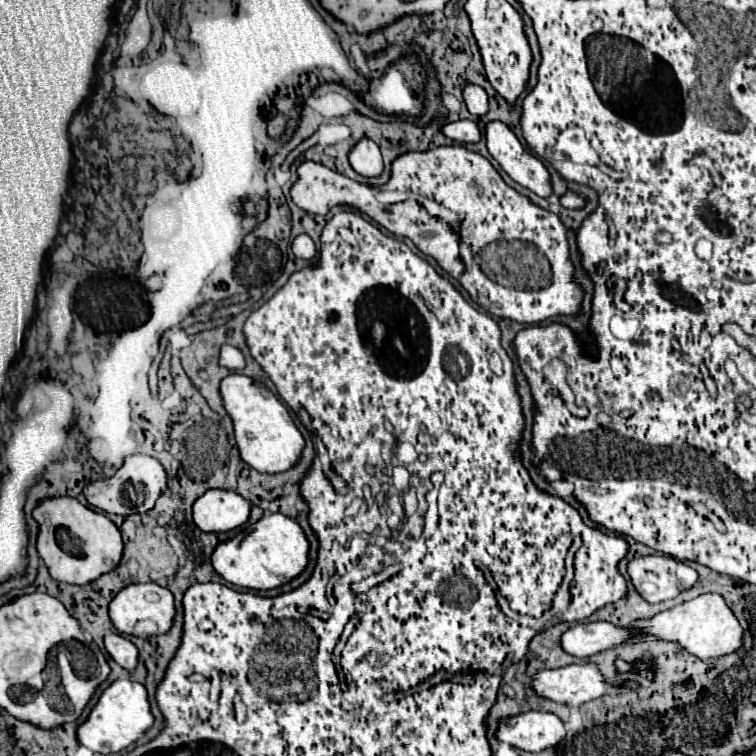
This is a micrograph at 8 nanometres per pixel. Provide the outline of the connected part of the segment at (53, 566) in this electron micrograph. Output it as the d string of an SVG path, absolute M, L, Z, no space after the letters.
M54 497L34 509L34 519L40 523L38 553L56 581L86 585L118 567L124 551L122 535L104 513L92 511L72 497Z

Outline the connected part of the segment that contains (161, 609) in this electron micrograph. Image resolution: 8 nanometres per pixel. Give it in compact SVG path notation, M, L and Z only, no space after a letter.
M156 583L130 585L130 587L122 589L110 603L110 619L112 619L114 627L122 635L134 635L134 637L142 637L142 639L168 633L172 627L174 615L176 615L174 595Z

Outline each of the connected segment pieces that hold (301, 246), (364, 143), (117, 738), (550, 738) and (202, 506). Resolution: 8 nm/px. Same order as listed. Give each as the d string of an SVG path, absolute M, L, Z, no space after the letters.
M298 235L298 237L292 241L292 251L294 251L294 255L296 255L298 259L310 261L310 259L316 257L314 245L316 245L316 243L314 243L308 235Z
M362 139L350 153L350 165L362 177L378 177L384 171L384 161L380 149L374 141Z
M122 677L122 679L116 679L102 693L90 717L78 727L78 741L94 753L102 753L102 755L120 753L128 745L136 743L152 725L154 725L154 715L150 711L146 687L138 681Z
M526 711L522 715L504 719L498 727L498 739L522 751L544 751L556 747L564 737L564 721L554 713Z
M210 489L194 503L194 523L204 533L228 533L250 517L250 503L234 491Z

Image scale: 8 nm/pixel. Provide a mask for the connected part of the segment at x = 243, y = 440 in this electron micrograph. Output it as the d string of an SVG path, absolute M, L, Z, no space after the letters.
M230 373L222 379L220 393L224 399L224 407L234 421L234 435L240 449L242 459L260 473L282 473L292 469L304 449L304 437L294 425L288 409L278 401L278 397L262 383L242 375Z

